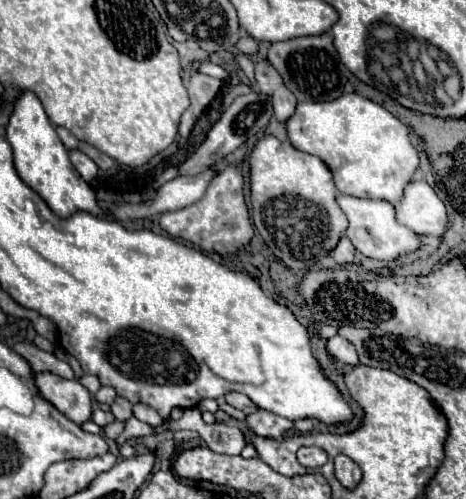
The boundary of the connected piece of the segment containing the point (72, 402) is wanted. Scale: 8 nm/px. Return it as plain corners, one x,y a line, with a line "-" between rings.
42,371
34,373
34,383
42,399
52,403
60,413
64,413
74,423
82,425
92,415
92,395
78,381
68,381
56,373

